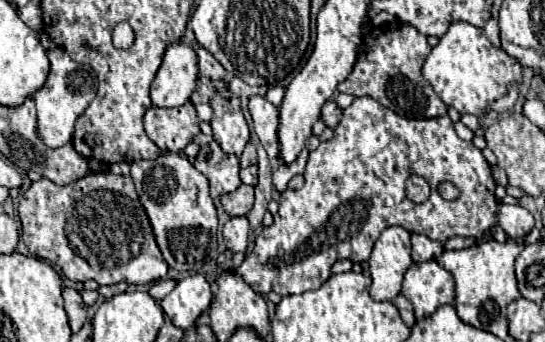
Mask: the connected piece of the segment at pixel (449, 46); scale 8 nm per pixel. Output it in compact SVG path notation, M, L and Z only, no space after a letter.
M455 23L425 59L423 77L447 107L455 107L461 115L471 113L481 117L493 101L501 99L509 91L513 83L519 83L521 65L503 49L495 49L483 29L467 23Z

